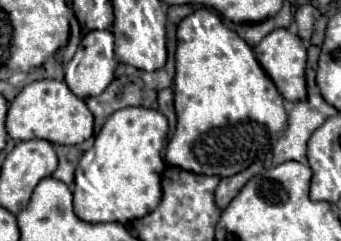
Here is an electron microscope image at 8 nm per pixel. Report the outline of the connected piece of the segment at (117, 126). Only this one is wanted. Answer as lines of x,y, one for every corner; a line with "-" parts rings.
125,107
115,111
95,137
93,147
86,151
75,170
73,208
75,215
87,223
129,223
143,215
149,215
161,199
161,173
165,163
161,159
161,149
167,135
167,117
155,109
145,107

